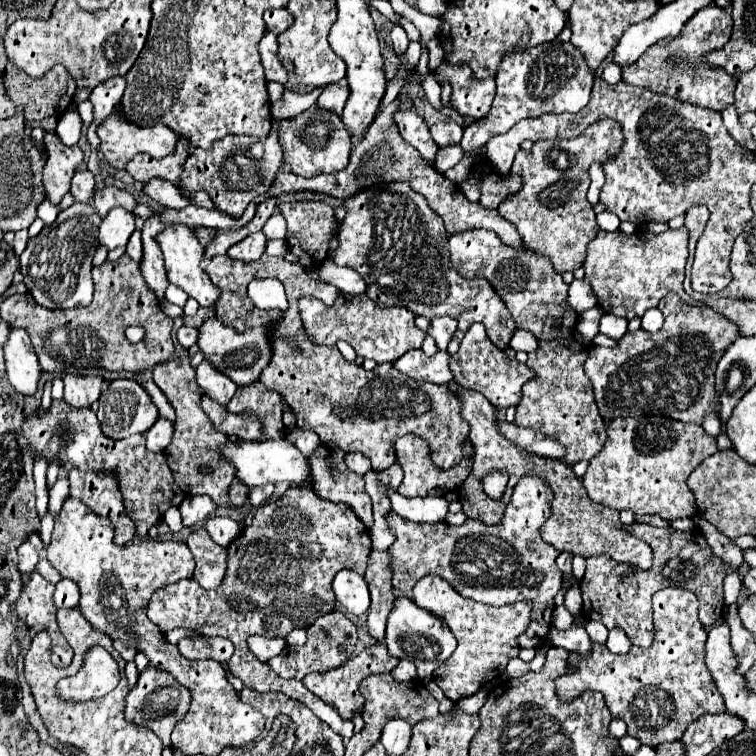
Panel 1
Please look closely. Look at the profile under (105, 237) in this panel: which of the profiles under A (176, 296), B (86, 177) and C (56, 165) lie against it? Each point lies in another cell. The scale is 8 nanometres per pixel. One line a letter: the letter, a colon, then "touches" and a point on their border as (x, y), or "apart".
A: apart
B: apart
C: apart

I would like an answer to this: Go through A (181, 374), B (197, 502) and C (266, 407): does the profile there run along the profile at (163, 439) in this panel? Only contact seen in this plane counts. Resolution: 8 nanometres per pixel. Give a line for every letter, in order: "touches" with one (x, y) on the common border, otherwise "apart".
A: touches (171, 438)
B: apart
C: apart

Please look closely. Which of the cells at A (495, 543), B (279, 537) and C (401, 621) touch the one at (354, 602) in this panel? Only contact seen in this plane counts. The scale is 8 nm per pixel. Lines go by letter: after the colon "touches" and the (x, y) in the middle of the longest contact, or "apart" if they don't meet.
A: apart
B: touches (335, 576)
C: apart

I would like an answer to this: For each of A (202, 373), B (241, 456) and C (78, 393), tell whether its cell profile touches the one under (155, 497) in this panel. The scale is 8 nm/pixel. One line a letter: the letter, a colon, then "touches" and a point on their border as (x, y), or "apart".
A: apart
B: apart
C: touches (75, 408)

